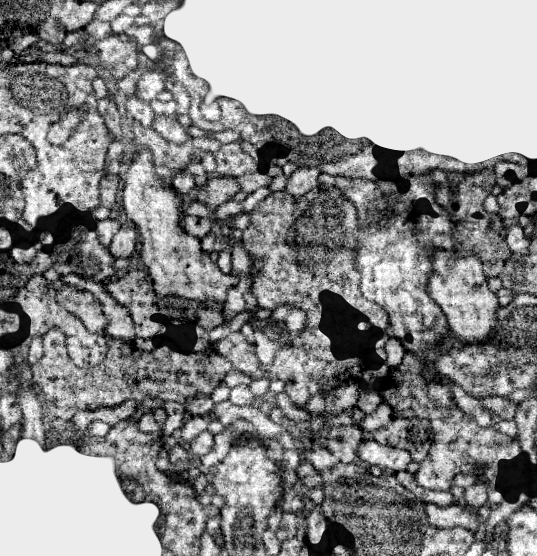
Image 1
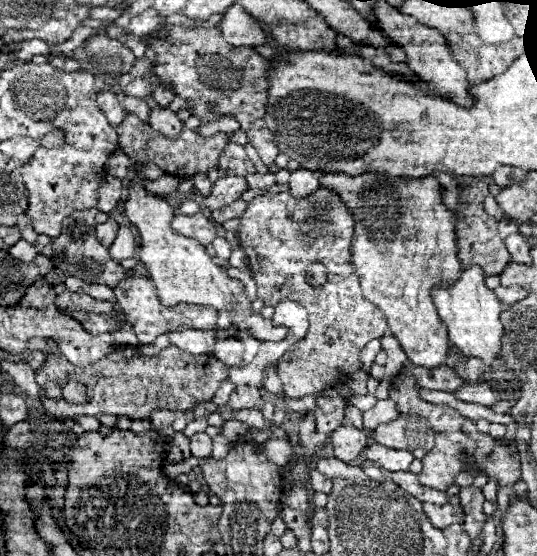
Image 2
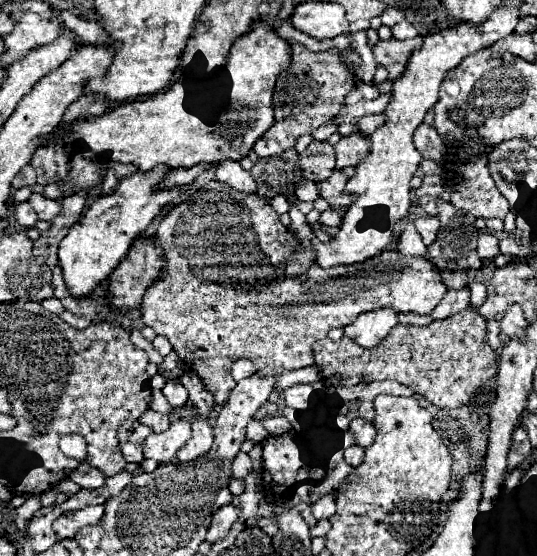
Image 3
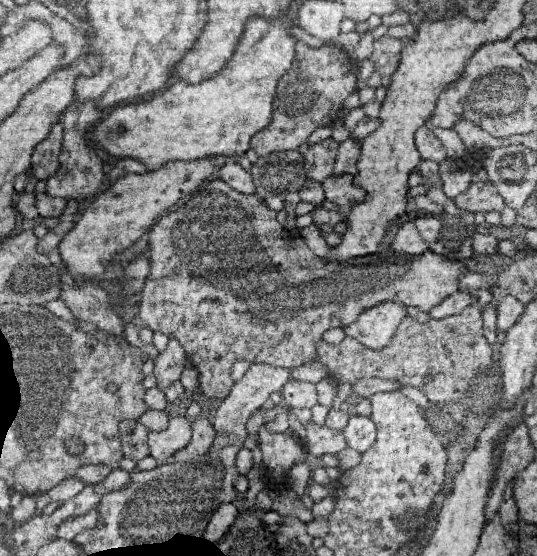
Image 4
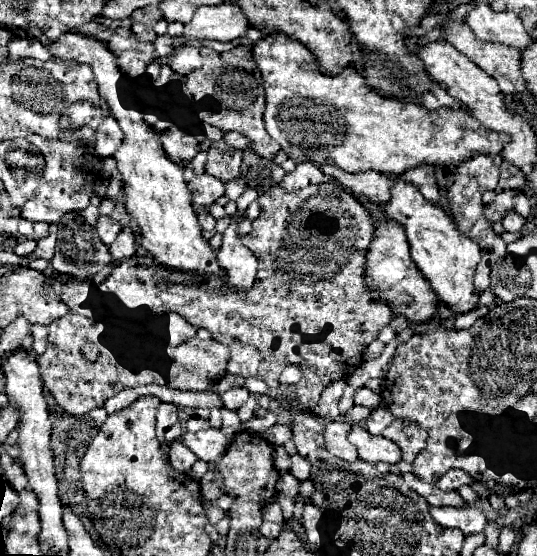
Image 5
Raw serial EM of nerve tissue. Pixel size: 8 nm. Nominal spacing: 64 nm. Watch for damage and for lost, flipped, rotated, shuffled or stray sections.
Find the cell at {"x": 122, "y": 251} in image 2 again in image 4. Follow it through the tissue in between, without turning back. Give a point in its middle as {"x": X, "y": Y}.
{"x": 407, "y": 241}

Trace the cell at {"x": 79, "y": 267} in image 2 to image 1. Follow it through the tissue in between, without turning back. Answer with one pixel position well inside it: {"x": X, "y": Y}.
{"x": 77, "y": 250}

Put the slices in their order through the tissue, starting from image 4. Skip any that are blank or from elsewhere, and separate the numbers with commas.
4, 3, 5, 1, 2

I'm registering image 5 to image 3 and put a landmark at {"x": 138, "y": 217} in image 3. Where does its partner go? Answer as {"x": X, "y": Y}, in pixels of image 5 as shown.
{"x": 398, "y": 217}

